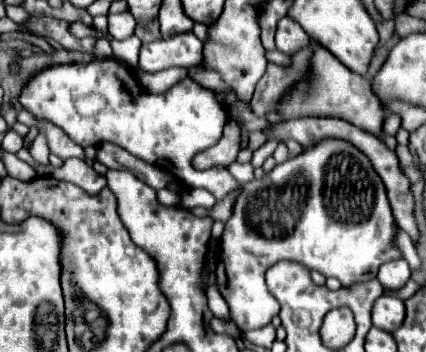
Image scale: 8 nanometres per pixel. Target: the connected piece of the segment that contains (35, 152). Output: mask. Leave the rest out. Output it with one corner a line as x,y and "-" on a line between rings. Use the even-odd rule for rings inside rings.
38,135
30,147
30,155
34,157
36,163
40,165
48,165
48,145
46,145
46,139
42,135

